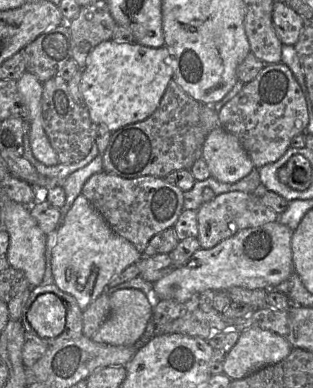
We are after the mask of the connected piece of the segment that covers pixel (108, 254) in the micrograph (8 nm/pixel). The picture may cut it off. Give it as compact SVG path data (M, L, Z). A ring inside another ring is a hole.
M80 194L57 229L51 260L54 283L60 290L72 295L83 311L107 291L113 277L142 258L143 254L130 241L115 233L88 199Z

